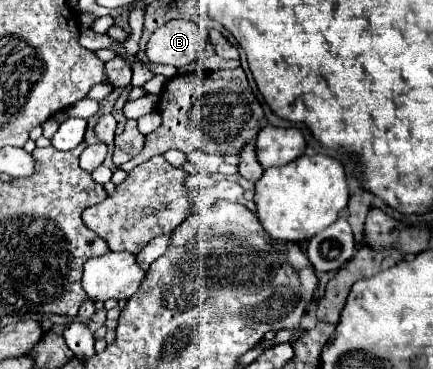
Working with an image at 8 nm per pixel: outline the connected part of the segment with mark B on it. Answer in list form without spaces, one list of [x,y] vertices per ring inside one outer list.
[[[168,21],[156,29],[146,45],[146,55],[152,63],[186,67],[204,59],[208,31],[192,21]]]

